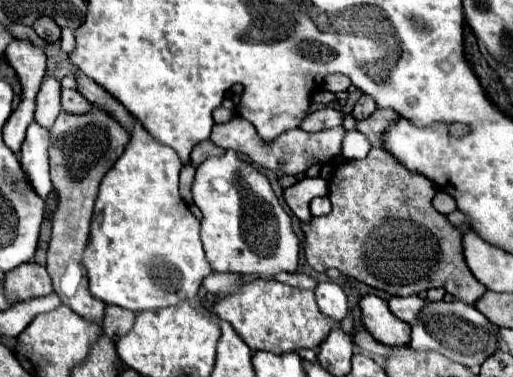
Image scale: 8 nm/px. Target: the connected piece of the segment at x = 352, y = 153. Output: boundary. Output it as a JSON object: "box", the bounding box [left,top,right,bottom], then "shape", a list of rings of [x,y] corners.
{"box":[343,130,371,160],"shape":[[[353,130],[353,132],[347,132],[345,138],[343,138],[343,156],[347,160],[359,160],[359,158],[365,158],[371,150],[371,144],[367,140],[367,136],[363,136],[361,132]]]}

